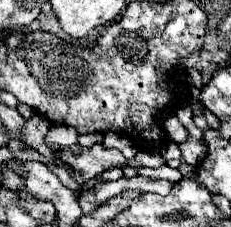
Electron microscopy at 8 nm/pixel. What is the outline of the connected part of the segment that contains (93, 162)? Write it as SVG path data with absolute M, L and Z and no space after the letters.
M94 144L92 148L84 148L80 154L60 150L60 158L64 162L68 162L76 172L80 172L84 182L98 180L104 170L122 168L126 164L126 158L122 152L106 150L106 148L102 148L102 144Z

